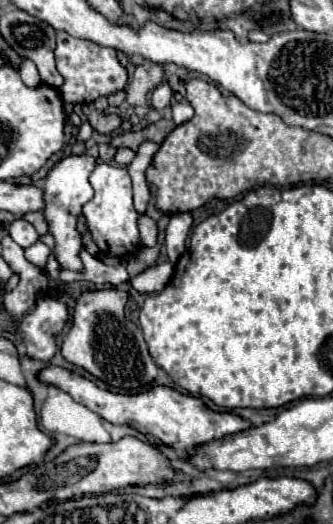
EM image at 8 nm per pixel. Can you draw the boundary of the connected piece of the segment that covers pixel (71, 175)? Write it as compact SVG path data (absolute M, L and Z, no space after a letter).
M68 156L64 160L60 160L50 174L46 176L44 182L44 204L46 208L42 210L44 220L48 222L48 230L54 236L54 256L60 264L62 270L74 270L74 272L82 272L82 260L80 260L80 252L82 252L82 234L78 232L78 216L82 214L82 206L86 202L92 200L94 196L94 188L88 182L90 172L96 166L96 158L92 156Z

